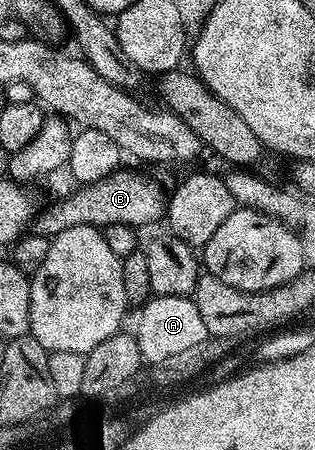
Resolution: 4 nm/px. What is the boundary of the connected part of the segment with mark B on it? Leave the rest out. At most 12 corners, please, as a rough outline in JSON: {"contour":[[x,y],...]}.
{"contour":[[118,169],[43,208],[32,233],[142,227],[164,216],[165,191]]}

